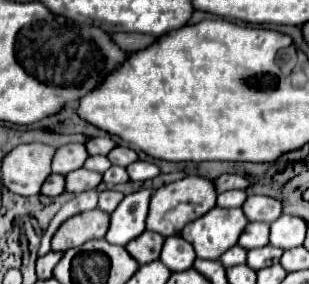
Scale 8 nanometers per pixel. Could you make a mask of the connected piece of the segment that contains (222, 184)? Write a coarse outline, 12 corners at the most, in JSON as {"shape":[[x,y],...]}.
{"shape":[[220,175],[214,179],[216,193],[246,189],[242,175]]}

